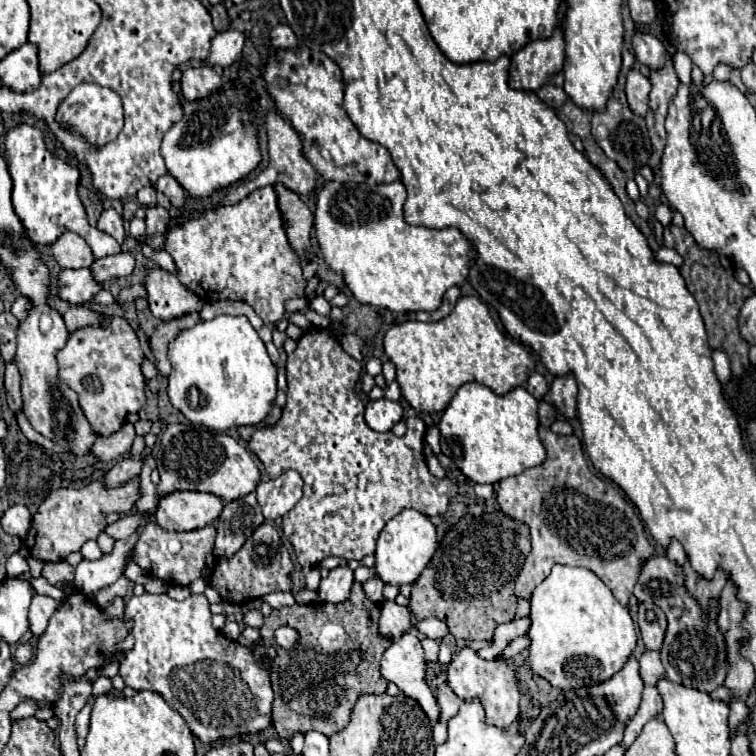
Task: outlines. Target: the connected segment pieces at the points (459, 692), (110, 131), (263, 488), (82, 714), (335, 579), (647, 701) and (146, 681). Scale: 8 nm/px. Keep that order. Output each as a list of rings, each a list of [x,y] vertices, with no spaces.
[[[470,646],[462,648],[448,666],[448,686],[460,700],[480,700],[486,710],[488,724],[498,728],[510,728],[520,714],[520,680],[518,664],[506,660],[482,660]]]
[[[84,82],[84,84],[78,84],[68,94],[68,98],[60,104],[58,120],[72,124],[92,144],[104,146],[104,144],[108,144],[110,140],[114,140],[120,134],[120,130],[124,126],[124,108],[122,108],[120,96],[116,92],[112,92],[112,88],[104,88],[100,84]]]
[[[286,470],[278,478],[260,482],[256,488],[258,504],[262,506],[262,514],[266,520],[282,518],[290,512],[302,496],[304,482],[296,470]]]
[[[90,696],[90,700],[86,702],[86,706],[78,712],[76,716],[76,734],[78,734],[78,746],[82,748],[88,736],[88,726],[90,726],[90,712],[94,708],[94,696]]]
[[[348,566],[330,570],[330,576],[320,582],[318,596],[322,602],[344,602],[350,596],[354,584],[354,572]]]
[[[644,686],[642,704],[640,704],[636,716],[628,722],[626,732],[624,732],[624,740],[620,744],[628,748],[636,740],[636,736],[640,734],[640,728],[644,728],[644,724],[648,720],[652,720],[660,712],[660,708],[664,708],[664,700],[660,700],[660,692],[656,692],[656,686]]]
[[[168,594],[132,596],[126,602],[124,618],[132,622],[130,634],[134,636],[134,646],[124,652],[120,664],[120,676],[124,684],[134,690],[152,690],[162,694],[168,706],[186,720],[188,728],[196,738],[214,744],[220,738],[234,736],[234,732],[246,718],[246,702],[248,702],[248,734],[262,732],[272,724],[274,692],[268,668],[270,660],[276,656],[276,650],[266,644],[242,646],[238,640],[230,640],[222,632],[214,630],[210,604],[204,594],[190,594],[182,602],[172,600]]]

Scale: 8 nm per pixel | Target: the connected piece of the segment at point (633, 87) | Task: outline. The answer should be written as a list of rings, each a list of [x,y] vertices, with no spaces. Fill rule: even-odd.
[[[632,66],[628,76],[626,76],[626,88],[624,88],[624,92],[626,92],[626,100],[628,100],[628,104],[630,104],[634,114],[646,116],[650,90],[652,90],[650,80],[644,78],[636,66]]]

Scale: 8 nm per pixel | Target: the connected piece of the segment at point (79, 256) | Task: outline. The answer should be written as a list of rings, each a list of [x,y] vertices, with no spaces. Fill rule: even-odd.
[[[64,232],[52,244],[52,254],[62,268],[88,268],[94,262],[92,250],[76,232]]]

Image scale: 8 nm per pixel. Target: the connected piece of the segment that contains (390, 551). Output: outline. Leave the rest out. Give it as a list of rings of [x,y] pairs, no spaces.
[[[406,508],[398,516],[386,522],[384,530],[380,532],[378,546],[376,546],[376,572],[386,584],[402,586],[414,584],[420,578],[420,572],[430,564],[432,556],[438,548],[438,536],[434,524],[420,512]]]

